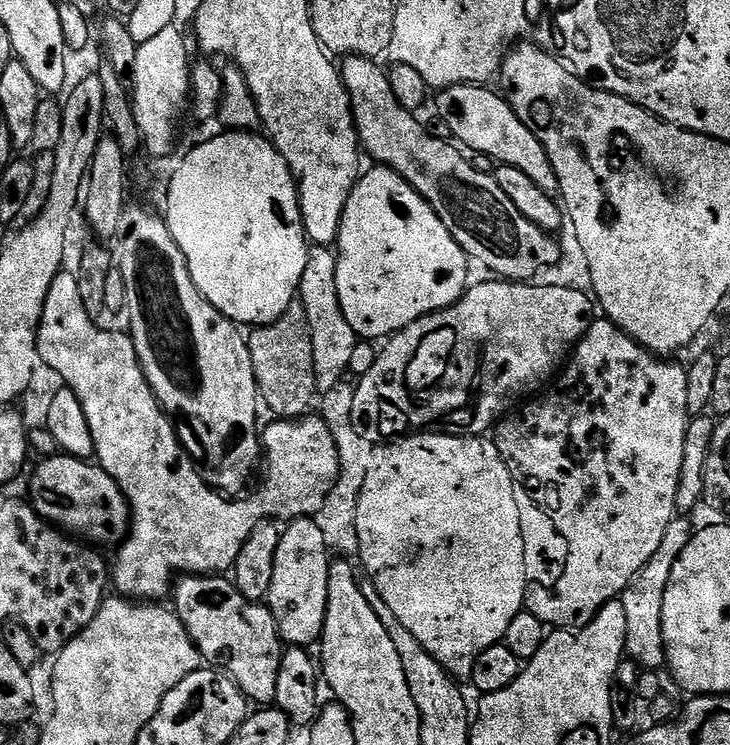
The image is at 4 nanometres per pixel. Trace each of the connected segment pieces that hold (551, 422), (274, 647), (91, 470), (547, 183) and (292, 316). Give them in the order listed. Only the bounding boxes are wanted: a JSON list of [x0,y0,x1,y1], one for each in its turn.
[[494,319,690,630],[175,574,285,706],[27,454,130,546],[436,84,560,193],[247,302,318,420]]

